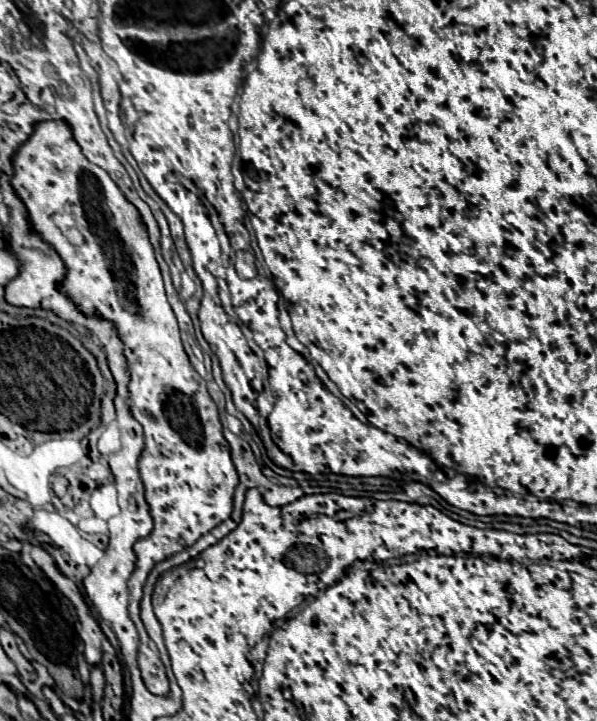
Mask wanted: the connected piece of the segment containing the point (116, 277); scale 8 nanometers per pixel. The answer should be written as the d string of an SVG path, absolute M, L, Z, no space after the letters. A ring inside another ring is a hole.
M61 121L37 123L33 135L27 139L27 143L19 147L17 155L13 157L13 167L15 167L15 177L11 179L11 183L29 211L33 229L47 243L51 243L61 255L61 259L65 261L67 277L61 289L65 291L65 295L73 299L73 303L77 303L77 307L81 307L81 311L85 313L95 311L101 317L117 323L119 337L125 345L125 357L129 359L129 369L131 369L131 383L129 383L129 395L133 401L131 413L143 425L143 431L145 431L145 451L141 453L139 471L145 485L145 497L151 507L151 517L155 523L153 533L135 543L137 567L129 579L129 591L131 591L129 613L141 637L139 669L141 669L141 677L145 679L145 687L149 687L153 695L167 697L169 679L165 675L165 665L161 663L159 651L155 643L149 639L139 617L143 585L153 565L191 547L201 535L209 533L213 527L217 527L219 523L231 517L233 493L235 493L235 487L239 485L239 475L229 455L229 443L223 437L217 405L209 397L205 381L197 375L197 371L193 371L193 367L189 367L189 359L183 351L181 337L179 337L179 325L165 297L161 271L155 261L153 247L149 245L149 237L137 209L123 197L119 187L111 181L111 177L101 167L89 163L83 157L79 145L71 137L69 127L65 127L65 123ZM71 227L83 235L85 239L83 245L73 245L69 241L67 233Z

